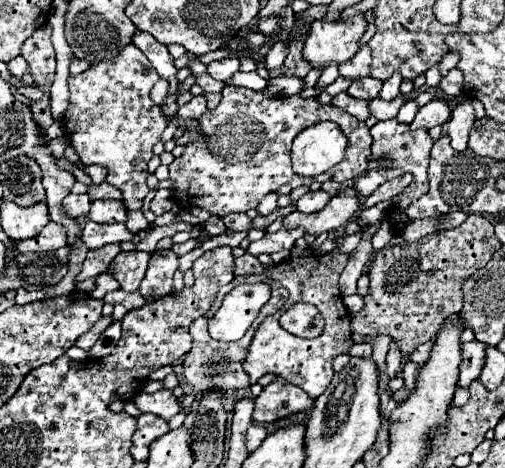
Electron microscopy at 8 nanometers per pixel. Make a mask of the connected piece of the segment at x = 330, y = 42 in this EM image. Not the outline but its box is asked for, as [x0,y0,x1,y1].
[303,16,367,70]

